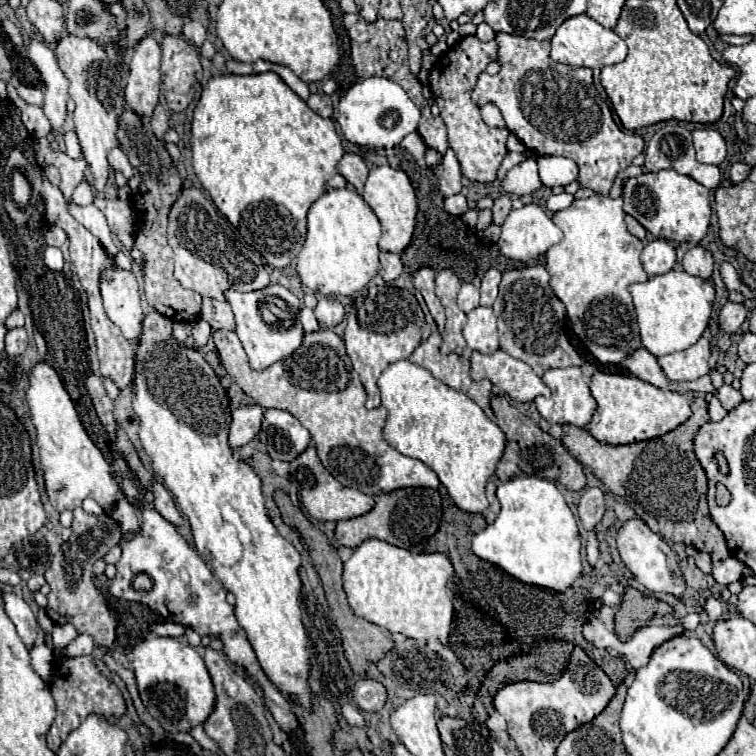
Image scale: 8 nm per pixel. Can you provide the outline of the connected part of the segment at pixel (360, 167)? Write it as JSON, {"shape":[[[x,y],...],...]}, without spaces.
{"shape":[[[346,154],[338,162],[338,172],[356,188],[362,190],[366,178],[368,178],[368,164],[360,154]]]}

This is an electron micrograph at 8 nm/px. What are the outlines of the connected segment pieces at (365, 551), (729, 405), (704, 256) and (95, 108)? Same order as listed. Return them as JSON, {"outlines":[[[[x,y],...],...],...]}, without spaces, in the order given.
{"outlines":[[[[370,538],[364,540],[358,548],[354,548],[352,558],[343,563],[342,580],[348,604],[356,616],[362,616],[372,624],[378,624],[390,632],[400,632],[406,638],[414,638],[414,640],[438,638],[440,642],[446,642],[454,616],[454,606],[452,606],[454,595],[448,589],[448,578],[453,576],[454,568],[446,554],[416,553],[414,550],[398,548],[388,542]]],[[[722,384],[722,388],[718,388],[716,396],[722,400],[722,404],[724,404],[724,408],[726,408],[726,410],[732,410],[732,408],[736,408],[736,406],[742,402],[740,392],[738,392],[738,390],[734,390],[734,388],[732,388],[732,386],[728,386],[728,384]]],[[[696,246],[692,250],[686,252],[684,260],[682,260],[682,266],[688,274],[692,276],[698,276],[702,280],[710,280],[712,276],[712,268],[714,268],[714,260],[712,260],[712,254],[706,252],[704,248]]],[[[62,36],[60,42],[56,44],[56,58],[60,70],[70,80],[68,92],[70,98],[76,102],[74,126],[82,146],[82,154],[92,172],[92,186],[98,192],[104,192],[108,174],[112,170],[108,164],[108,154],[112,148],[118,146],[118,138],[116,138],[118,118],[124,112],[124,82],[120,70],[108,58],[106,50],[100,44],[78,36]]]]}

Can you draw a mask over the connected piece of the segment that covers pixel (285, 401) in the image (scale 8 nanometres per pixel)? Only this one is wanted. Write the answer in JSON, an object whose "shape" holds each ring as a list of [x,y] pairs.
{"shape":[[[216,330],[212,338],[222,366],[246,392],[246,396],[262,408],[280,408],[298,418],[298,422],[310,432],[324,468],[342,486],[352,486],[374,496],[410,486],[440,486],[434,470],[416,458],[400,454],[382,438],[386,408],[366,410],[364,386],[350,364],[344,340],[332,330],[306,332],[302,346],[294,354],[260,372],[250,368],[246,356],[242,354],[242,344],[234,332]]]}

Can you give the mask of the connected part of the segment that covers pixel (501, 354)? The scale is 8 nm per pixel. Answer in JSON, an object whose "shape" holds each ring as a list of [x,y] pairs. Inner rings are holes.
{"shape":[[[496,350],[494,354],[472,352],[470,364],[472,380],[488,378],[514,402],[532,402],[536,396],[550,398],[550,388],[546,388],[542,378],[526,362],[512,358],[504,350]]]}

